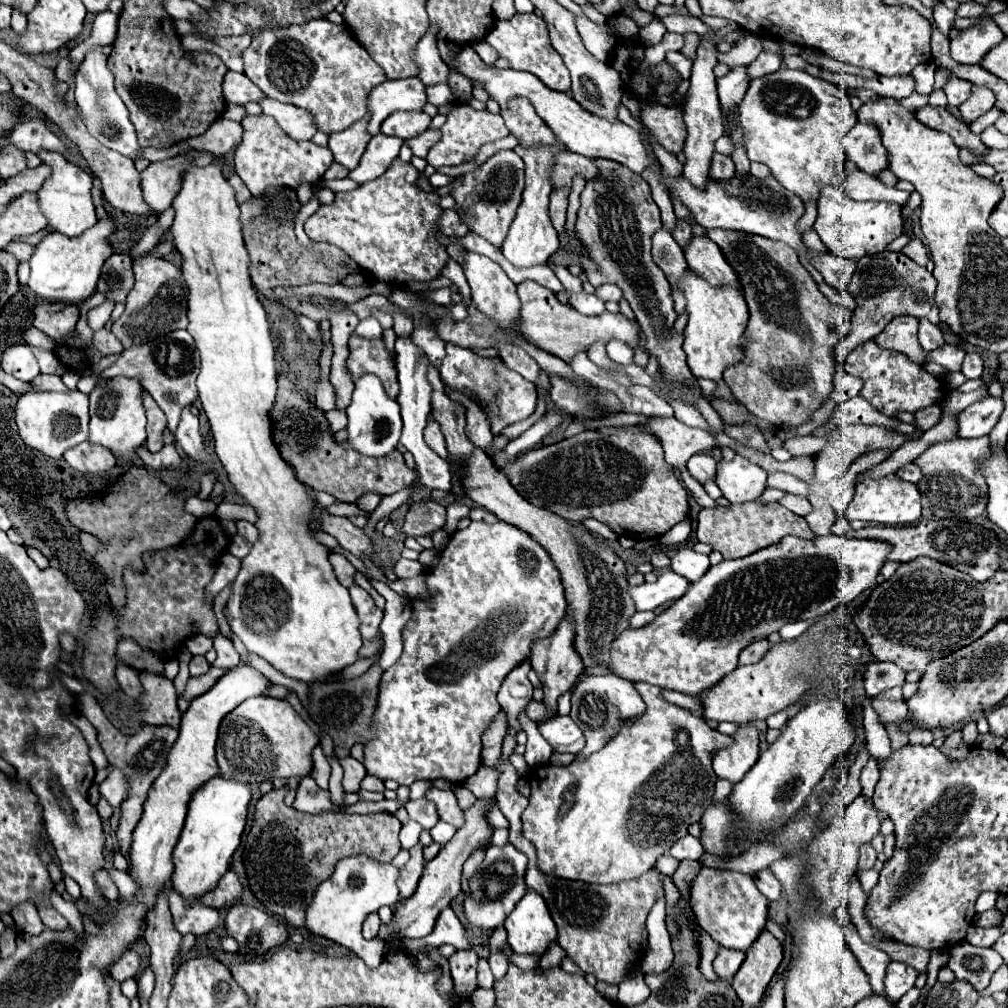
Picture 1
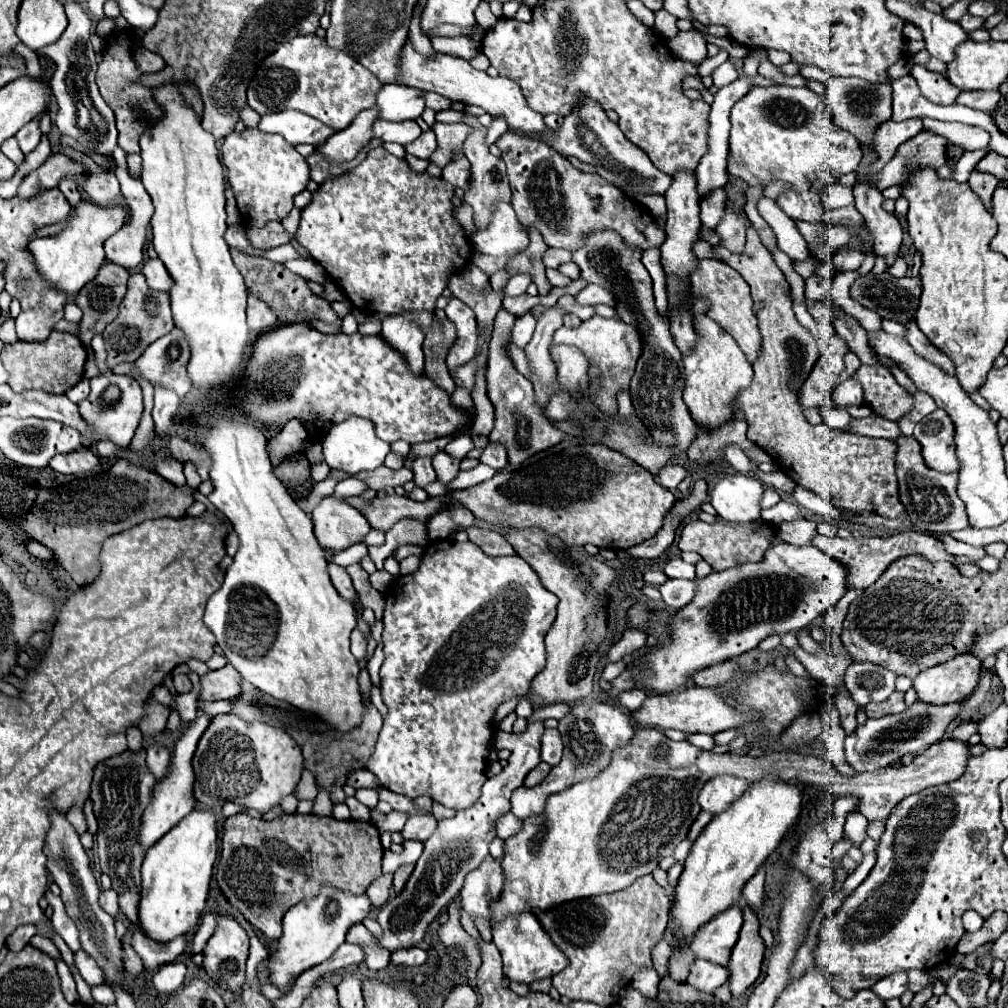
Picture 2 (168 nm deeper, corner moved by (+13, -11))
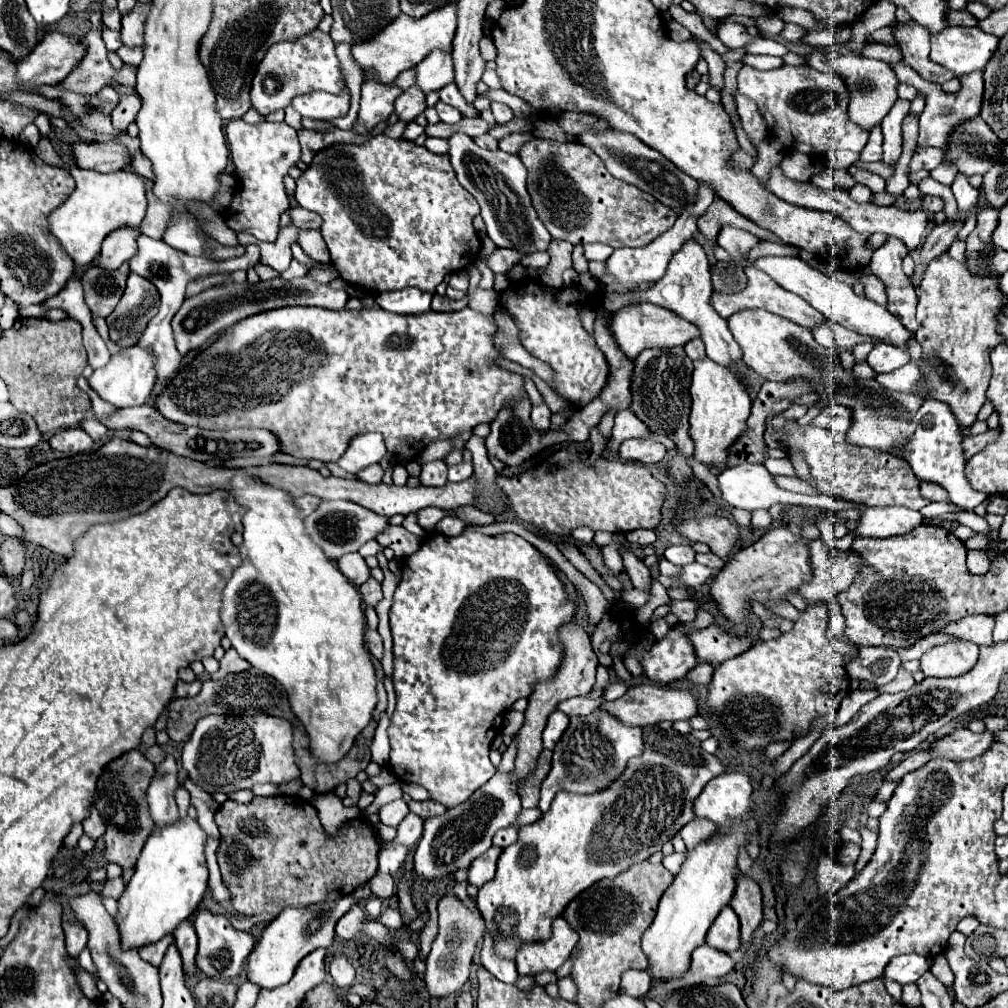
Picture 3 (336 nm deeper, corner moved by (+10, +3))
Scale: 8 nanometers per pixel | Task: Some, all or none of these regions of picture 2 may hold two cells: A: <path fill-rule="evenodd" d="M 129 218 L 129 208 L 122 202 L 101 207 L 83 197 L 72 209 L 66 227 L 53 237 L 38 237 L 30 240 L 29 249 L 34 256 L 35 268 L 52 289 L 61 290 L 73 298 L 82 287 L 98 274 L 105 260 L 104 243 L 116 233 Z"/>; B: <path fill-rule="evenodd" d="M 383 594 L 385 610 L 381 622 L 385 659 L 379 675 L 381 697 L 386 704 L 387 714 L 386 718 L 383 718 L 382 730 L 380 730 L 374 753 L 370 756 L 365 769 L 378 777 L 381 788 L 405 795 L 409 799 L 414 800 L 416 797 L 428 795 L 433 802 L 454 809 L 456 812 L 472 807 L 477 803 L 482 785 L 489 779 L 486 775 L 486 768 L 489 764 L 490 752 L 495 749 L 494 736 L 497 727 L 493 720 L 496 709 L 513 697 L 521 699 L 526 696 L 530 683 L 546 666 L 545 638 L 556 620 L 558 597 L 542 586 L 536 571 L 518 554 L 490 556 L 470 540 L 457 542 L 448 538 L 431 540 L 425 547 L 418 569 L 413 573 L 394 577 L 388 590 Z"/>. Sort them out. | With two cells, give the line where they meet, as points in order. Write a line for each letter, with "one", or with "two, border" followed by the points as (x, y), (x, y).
A: one
B: one

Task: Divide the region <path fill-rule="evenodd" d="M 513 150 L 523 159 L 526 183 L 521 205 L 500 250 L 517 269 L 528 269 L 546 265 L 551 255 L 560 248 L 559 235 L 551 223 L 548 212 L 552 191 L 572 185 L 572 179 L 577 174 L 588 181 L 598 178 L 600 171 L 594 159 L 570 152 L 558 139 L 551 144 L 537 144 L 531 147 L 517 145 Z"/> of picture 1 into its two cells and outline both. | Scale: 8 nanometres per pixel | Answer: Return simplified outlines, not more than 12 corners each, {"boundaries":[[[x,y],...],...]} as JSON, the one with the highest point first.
{"boundaries":[[[513,148],[523,159],[521,205],[500,250],[517,269],[560,248],[548,208],[564,148]],[[564,148],[555,158],[553,189],[588,181],[600,171],[594,159]]]}

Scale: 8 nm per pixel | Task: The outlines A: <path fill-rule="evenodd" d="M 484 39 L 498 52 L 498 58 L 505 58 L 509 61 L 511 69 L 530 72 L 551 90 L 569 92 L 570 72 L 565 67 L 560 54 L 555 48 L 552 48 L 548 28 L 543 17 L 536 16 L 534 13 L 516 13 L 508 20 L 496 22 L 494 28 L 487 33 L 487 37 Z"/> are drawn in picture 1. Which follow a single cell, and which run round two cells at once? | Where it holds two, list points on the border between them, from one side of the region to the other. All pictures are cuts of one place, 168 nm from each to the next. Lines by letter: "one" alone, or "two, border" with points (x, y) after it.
A: one

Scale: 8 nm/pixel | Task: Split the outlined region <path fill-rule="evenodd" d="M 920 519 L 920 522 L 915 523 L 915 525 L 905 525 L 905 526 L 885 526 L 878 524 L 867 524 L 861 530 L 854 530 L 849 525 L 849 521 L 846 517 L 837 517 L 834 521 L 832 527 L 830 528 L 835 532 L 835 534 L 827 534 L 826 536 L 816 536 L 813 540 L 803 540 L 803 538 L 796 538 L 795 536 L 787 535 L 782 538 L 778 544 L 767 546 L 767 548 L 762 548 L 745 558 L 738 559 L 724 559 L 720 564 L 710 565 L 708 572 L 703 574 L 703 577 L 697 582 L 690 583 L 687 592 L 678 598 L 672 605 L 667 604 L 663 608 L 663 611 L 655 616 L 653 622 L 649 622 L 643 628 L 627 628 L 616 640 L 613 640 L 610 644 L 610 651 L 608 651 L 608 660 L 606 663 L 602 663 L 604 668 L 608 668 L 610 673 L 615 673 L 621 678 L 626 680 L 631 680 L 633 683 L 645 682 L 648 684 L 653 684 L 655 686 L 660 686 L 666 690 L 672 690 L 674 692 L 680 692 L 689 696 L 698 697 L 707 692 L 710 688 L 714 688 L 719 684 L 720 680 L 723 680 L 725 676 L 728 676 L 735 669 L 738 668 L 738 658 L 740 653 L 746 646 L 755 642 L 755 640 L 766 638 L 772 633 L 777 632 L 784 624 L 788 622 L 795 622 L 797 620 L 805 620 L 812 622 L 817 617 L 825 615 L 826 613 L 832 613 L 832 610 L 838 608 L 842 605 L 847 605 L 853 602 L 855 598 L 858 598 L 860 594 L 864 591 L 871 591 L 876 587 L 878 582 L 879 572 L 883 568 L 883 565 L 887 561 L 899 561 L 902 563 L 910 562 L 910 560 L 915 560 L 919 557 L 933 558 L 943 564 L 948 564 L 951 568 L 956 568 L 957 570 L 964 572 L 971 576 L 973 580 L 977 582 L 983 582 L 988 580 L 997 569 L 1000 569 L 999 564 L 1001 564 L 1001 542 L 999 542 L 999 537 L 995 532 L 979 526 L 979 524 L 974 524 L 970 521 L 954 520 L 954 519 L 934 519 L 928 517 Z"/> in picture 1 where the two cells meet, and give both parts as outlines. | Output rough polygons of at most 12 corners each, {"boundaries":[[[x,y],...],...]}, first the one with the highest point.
{"boundaries":[[[846,517],[830,528],[843,538],[892,544],[888,561],[933,558],[977,582],[1001,564],[995,532],[970,521],[920,519],[867,524]],[[787,535],[710,565],[610,673],[701,696],[876,587],[892,544]]]}

